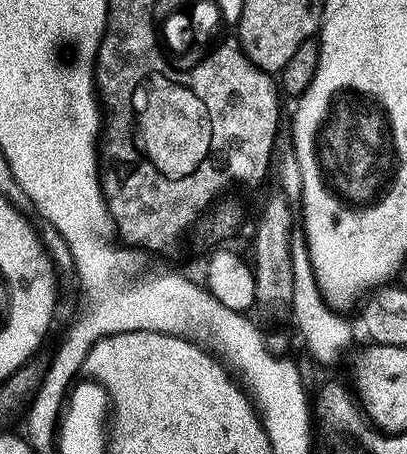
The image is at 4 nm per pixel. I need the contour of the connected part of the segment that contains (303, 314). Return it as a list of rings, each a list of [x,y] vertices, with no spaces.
[[[293,227],[290,231],[290,267],[294,267],[294,299],[291,320],[296,321],[296,329],[304,336],[304,345],[312,352],[312,357],[320,365],[328,365],[340,357],[340,352],[352,341],[352,329],[343,312],[329,305],[322,295],[312,270],[312,260],[308,254],[308,242],[303,228]]]

